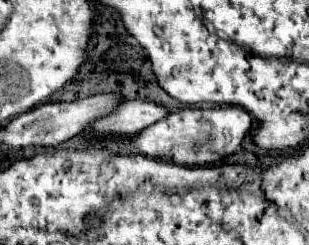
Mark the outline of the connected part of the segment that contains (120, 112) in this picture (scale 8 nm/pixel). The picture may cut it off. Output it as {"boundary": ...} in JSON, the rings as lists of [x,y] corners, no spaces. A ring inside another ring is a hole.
{"boundary":[[[128,100],[128,102],[122,102],[112,116],[98,120],[92,128],[96,132],[134,134],[164,120],[168,114],[170,110],[162,104],[144,102],[144,100]]]}

